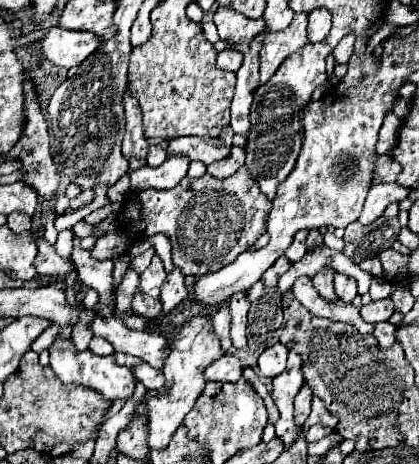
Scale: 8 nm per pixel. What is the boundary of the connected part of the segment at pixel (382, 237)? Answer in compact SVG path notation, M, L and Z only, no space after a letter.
M380 216L368 226L352 222L344 232L344 256L352 258L354 264L360 264L366 258L376 258L380 252L392 248L400 230L402 226L396 218Z

